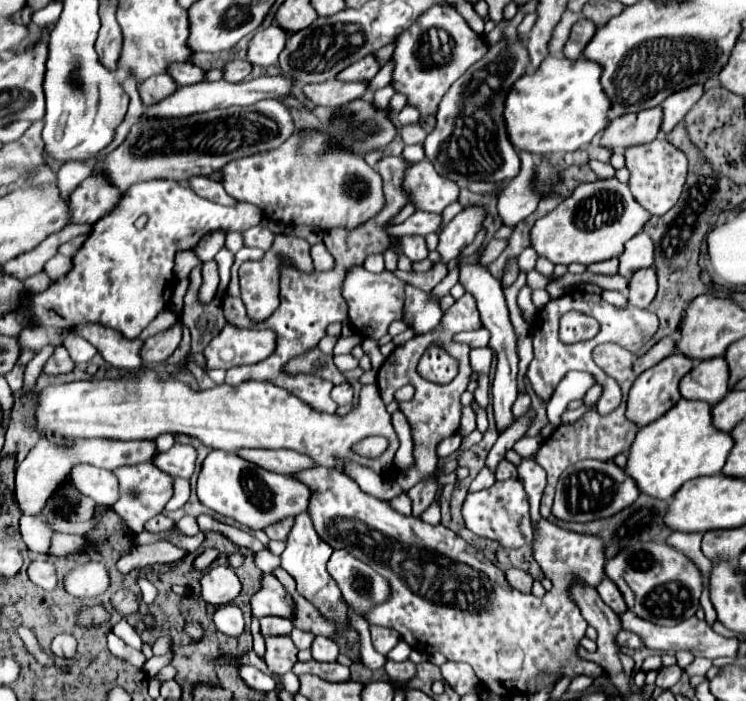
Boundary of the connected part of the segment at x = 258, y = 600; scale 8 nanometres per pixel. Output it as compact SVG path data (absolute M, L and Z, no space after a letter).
M273 574L263 576L263 586L251 598L251 606L253 606L255 618L279 616L279 618L293 620L293 614L295 614L293 598L287 594L285 586Z

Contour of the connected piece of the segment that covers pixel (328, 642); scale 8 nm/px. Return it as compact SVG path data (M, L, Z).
M317 636L315 642L313 642L313 646L311 646L311 652L313 652L313 658L315 658L315 660L333 662L333 660L337 660L337 656L339 656L339 646L337 646L331 638Z

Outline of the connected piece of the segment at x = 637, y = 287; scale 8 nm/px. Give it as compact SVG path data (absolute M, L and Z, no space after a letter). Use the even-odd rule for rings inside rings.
M655 268L637 270L629 282L629 304L637 308L647 308L657 294Z

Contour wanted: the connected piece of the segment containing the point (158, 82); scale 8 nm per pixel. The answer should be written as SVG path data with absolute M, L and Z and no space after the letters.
M161 74L161 76L151 76L139 86L139 96L143 106L151 106L155 102L161 102L161 98L167 98L171 92L177 90L177 84L171 76Z

